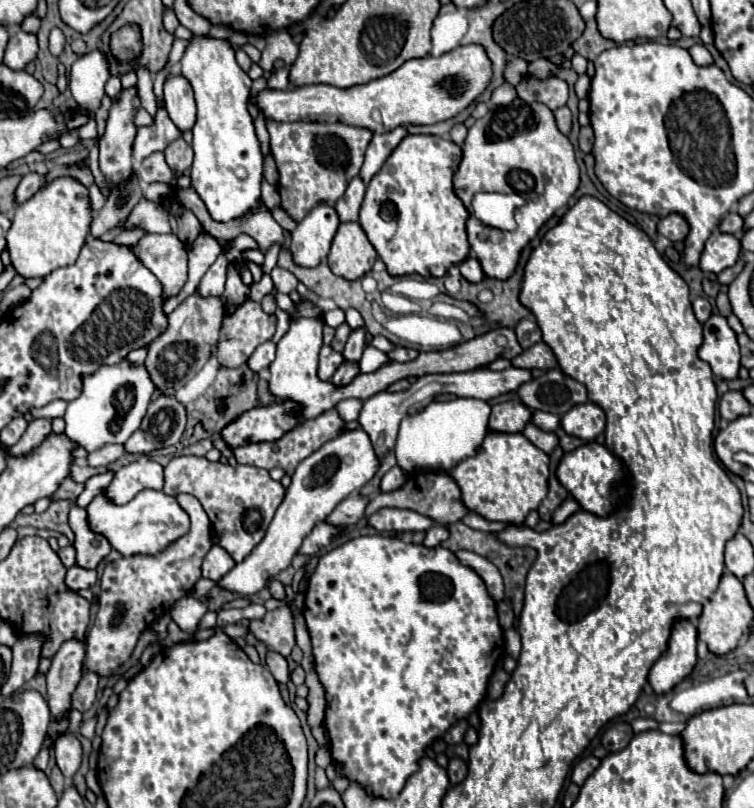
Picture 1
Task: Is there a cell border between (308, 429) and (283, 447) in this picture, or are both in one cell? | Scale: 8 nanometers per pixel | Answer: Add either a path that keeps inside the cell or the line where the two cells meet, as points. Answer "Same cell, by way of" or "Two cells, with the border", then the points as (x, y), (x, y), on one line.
Same cell, by way of (283, 443)

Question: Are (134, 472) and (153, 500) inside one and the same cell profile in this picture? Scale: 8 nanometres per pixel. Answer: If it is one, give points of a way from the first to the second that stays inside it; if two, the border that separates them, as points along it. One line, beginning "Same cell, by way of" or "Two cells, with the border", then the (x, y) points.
Two cells, with the border (104, 491), (111, 503), (121, 506), (134, 500), (135, 495), (139, 491), (143, 491), (143, 489), (163, 490)

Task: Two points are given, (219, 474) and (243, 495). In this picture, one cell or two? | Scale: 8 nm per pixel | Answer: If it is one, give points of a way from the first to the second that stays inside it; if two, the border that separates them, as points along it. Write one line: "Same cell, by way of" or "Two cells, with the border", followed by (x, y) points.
Same cell, by way of (230, 489)

